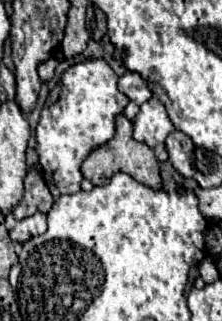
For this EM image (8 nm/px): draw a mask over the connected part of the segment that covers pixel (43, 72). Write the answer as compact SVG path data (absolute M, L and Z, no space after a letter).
M61 52L57 56L51 56L45 64L39 66L39 76L43 82L49 82L55 76L55 60L61 60Z

